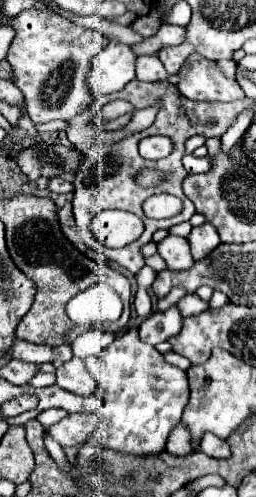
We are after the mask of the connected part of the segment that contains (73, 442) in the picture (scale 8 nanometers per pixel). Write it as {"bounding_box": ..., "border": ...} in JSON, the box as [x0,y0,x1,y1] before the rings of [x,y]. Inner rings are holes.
{"bounding_box":[48,414,100,448],"border":[[[70,414],[68,418],[48,428],[48,432],[62,448],[78,446],[86,444],[86,440],[96,432],[98,422],[100,422],[98,414]]]}

